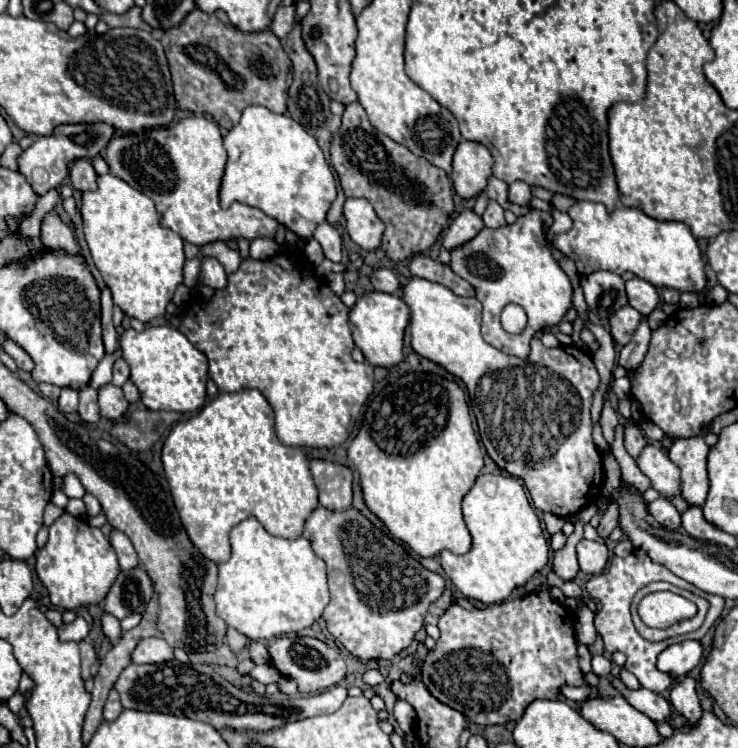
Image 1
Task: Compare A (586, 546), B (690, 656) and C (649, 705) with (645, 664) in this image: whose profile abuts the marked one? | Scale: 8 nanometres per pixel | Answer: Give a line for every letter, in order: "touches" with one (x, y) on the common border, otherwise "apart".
A: touches (603, 570)
B: touches (663, 650)
C: touches (650, 690)

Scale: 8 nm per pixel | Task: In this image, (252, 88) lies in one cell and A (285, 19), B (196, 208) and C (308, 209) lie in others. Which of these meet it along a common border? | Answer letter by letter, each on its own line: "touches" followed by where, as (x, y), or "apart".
A: touches (273, 34)
B: touches (210, 118)
C: touches (252, 105)

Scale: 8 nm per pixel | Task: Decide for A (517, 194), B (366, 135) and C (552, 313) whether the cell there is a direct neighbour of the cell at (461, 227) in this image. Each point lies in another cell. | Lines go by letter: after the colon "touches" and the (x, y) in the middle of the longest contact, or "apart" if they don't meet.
A: apart
B: touches (446, 225)
C: touches (468, 239)

